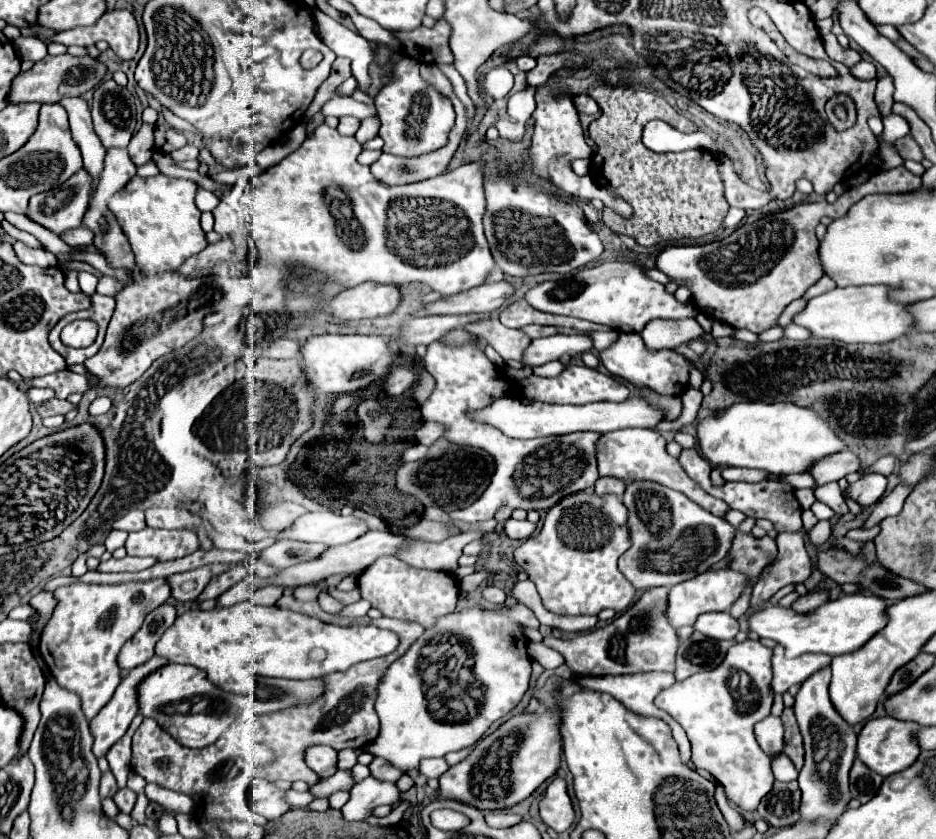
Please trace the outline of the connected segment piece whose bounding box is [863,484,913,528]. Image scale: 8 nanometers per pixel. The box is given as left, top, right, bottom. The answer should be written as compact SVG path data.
M899 484L893 492L889 492L887 496L883 496L879 500L879 504L874 506L874 511L871 513L869 518L863 524L863 528L871 528L877 525L884 518L889 516L897 516L903 508L903 502L905 498L911 494L911 486L905 486L905 484Z

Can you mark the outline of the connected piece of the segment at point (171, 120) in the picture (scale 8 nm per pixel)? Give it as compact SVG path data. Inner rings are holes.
M162 107L162 114L171 127L181 131L190 131L196 137L200 137L199 132L190 123L179 118L178 116L175 116L175 114L173 114L170 110L167 110L167 108Z

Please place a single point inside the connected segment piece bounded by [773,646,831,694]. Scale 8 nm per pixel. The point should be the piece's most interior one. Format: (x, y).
(786, 671)

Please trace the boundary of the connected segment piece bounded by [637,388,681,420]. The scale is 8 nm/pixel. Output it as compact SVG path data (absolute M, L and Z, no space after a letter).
M637 390L641 396L645 396L647 400L653 400L653 404L661 404L661 408L665 408L665 420L675 420L681 414L681 398L679 396L657 396L655 392L649 390Z

